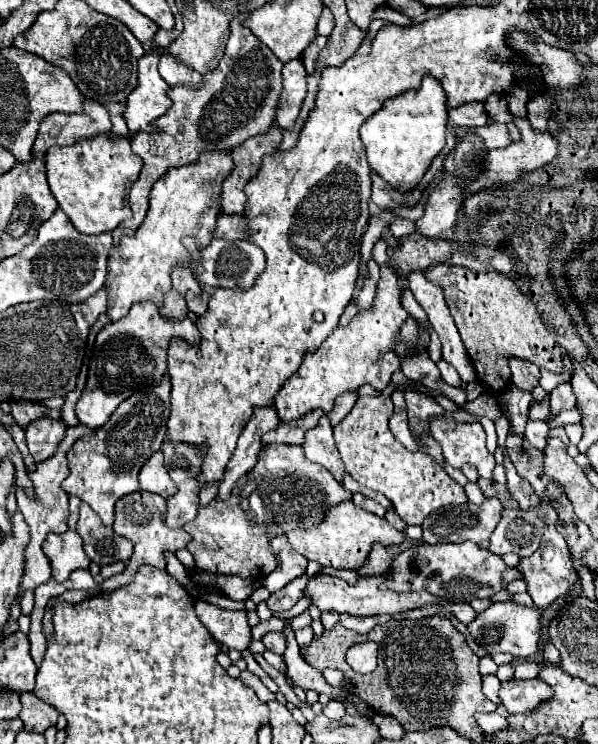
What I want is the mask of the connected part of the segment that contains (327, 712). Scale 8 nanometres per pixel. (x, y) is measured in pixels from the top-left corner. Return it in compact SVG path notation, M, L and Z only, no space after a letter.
M332 700L324 706L324 716L330 718L330 720L340 720L340 718L344 718L344 714L346 714L346 708L344 708L342 702Z

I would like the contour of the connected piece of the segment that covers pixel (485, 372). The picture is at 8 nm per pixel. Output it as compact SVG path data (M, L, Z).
M444 266L444 278L428 278L444 290L450 314L460 330L462 342L476 368L476 374L484 386L492 392L502 392L510 382L508 358L518 356L530 360L540 368L562 372L562 348L546 326L534 304L520 294L514 282L496 270L470 270L462 266Z

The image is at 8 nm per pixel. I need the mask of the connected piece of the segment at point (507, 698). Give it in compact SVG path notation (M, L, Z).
M508 680L501 682L499 698L510 714L522 714L534 710L540 702L548 700L552 690L540 680Z

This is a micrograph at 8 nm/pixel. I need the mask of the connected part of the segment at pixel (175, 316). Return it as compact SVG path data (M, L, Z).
M170 290L166 296L164 296L164 306L160 308L160 314L168 320L184 320L186 314L188 314L188 306L186 306L186 300L176 292L176 290Z

